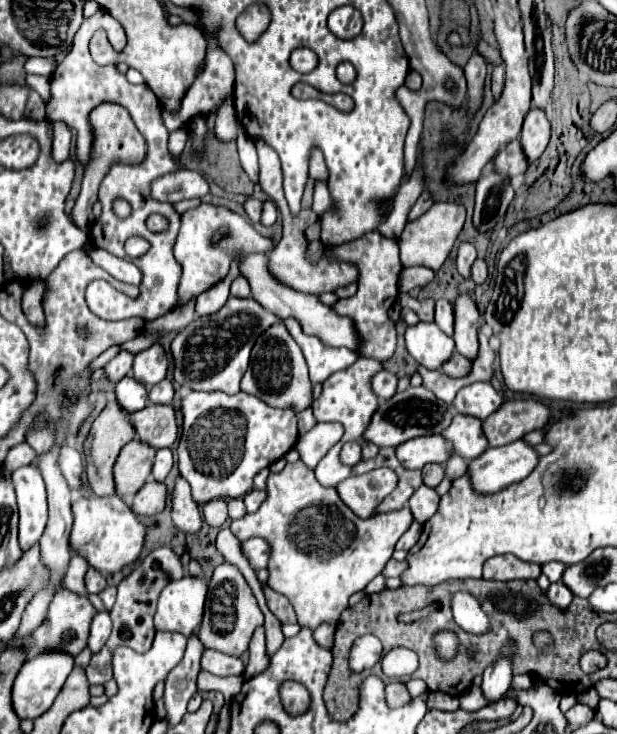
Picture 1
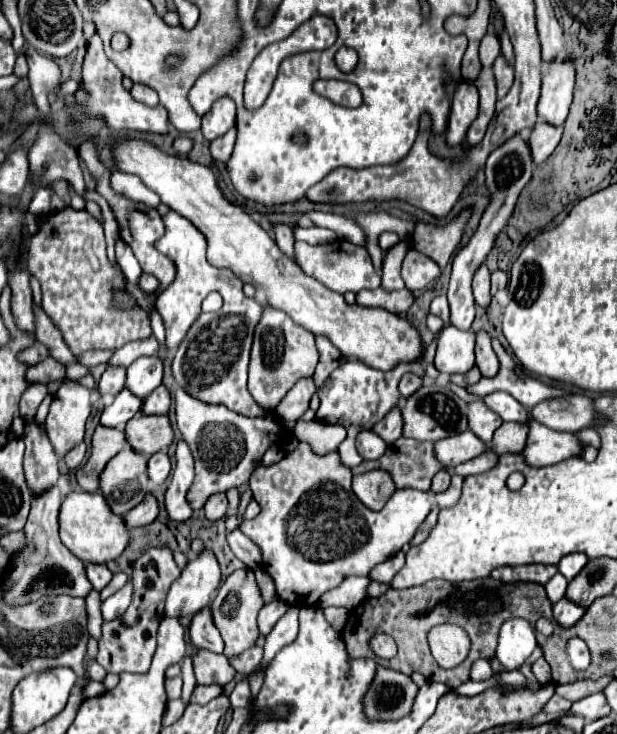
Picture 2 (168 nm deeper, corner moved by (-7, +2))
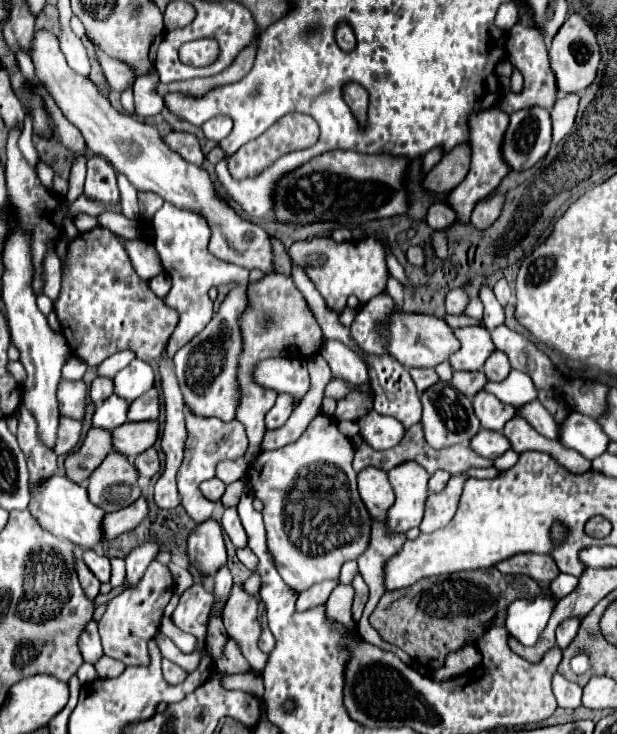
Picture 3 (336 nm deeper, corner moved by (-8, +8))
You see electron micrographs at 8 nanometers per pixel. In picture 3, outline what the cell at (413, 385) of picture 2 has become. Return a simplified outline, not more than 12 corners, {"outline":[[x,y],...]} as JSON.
{"outline":[[410,368],[420,394],[438,382],[434,368]]}

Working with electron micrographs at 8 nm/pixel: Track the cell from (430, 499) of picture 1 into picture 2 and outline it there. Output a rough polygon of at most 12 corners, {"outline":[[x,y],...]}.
{"outline":[[461,476],[451,478],[445,492],[431,494],[437,508],[449,508],[461,498]]}

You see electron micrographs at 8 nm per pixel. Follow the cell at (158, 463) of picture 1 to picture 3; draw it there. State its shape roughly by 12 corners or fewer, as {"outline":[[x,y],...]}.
{"outline":[[154,448],[134,458],[140,476],[152,478],[160,470]]}

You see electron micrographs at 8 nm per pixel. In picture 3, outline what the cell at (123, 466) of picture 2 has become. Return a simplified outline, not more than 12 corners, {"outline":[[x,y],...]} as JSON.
{"outline":[[118,452],[90,474],[88,498],[104,512],[140,498],[138,472]]}

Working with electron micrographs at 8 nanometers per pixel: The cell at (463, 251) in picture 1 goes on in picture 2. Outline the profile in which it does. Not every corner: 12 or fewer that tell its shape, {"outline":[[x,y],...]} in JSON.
{"outline":[[485,262],[473,276],[473,296],[487,308],[489,270]]}

